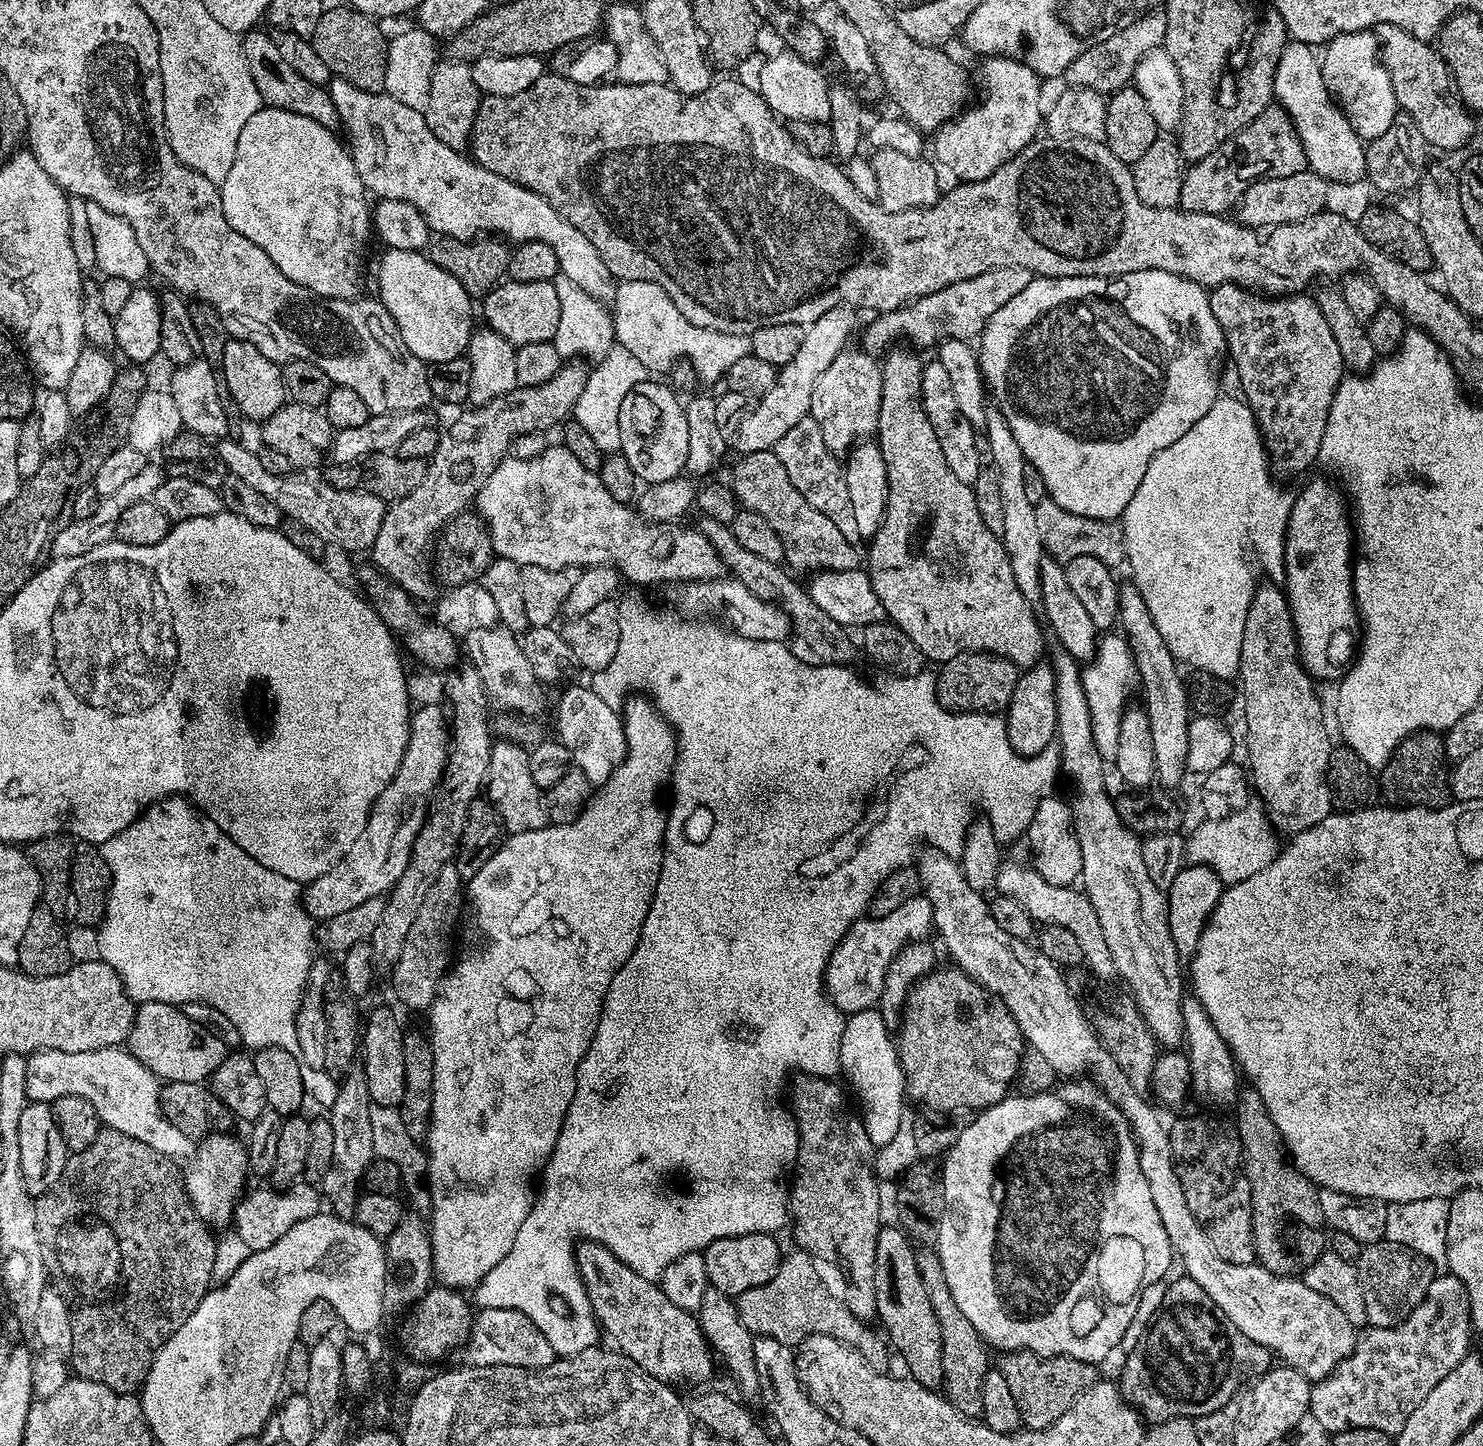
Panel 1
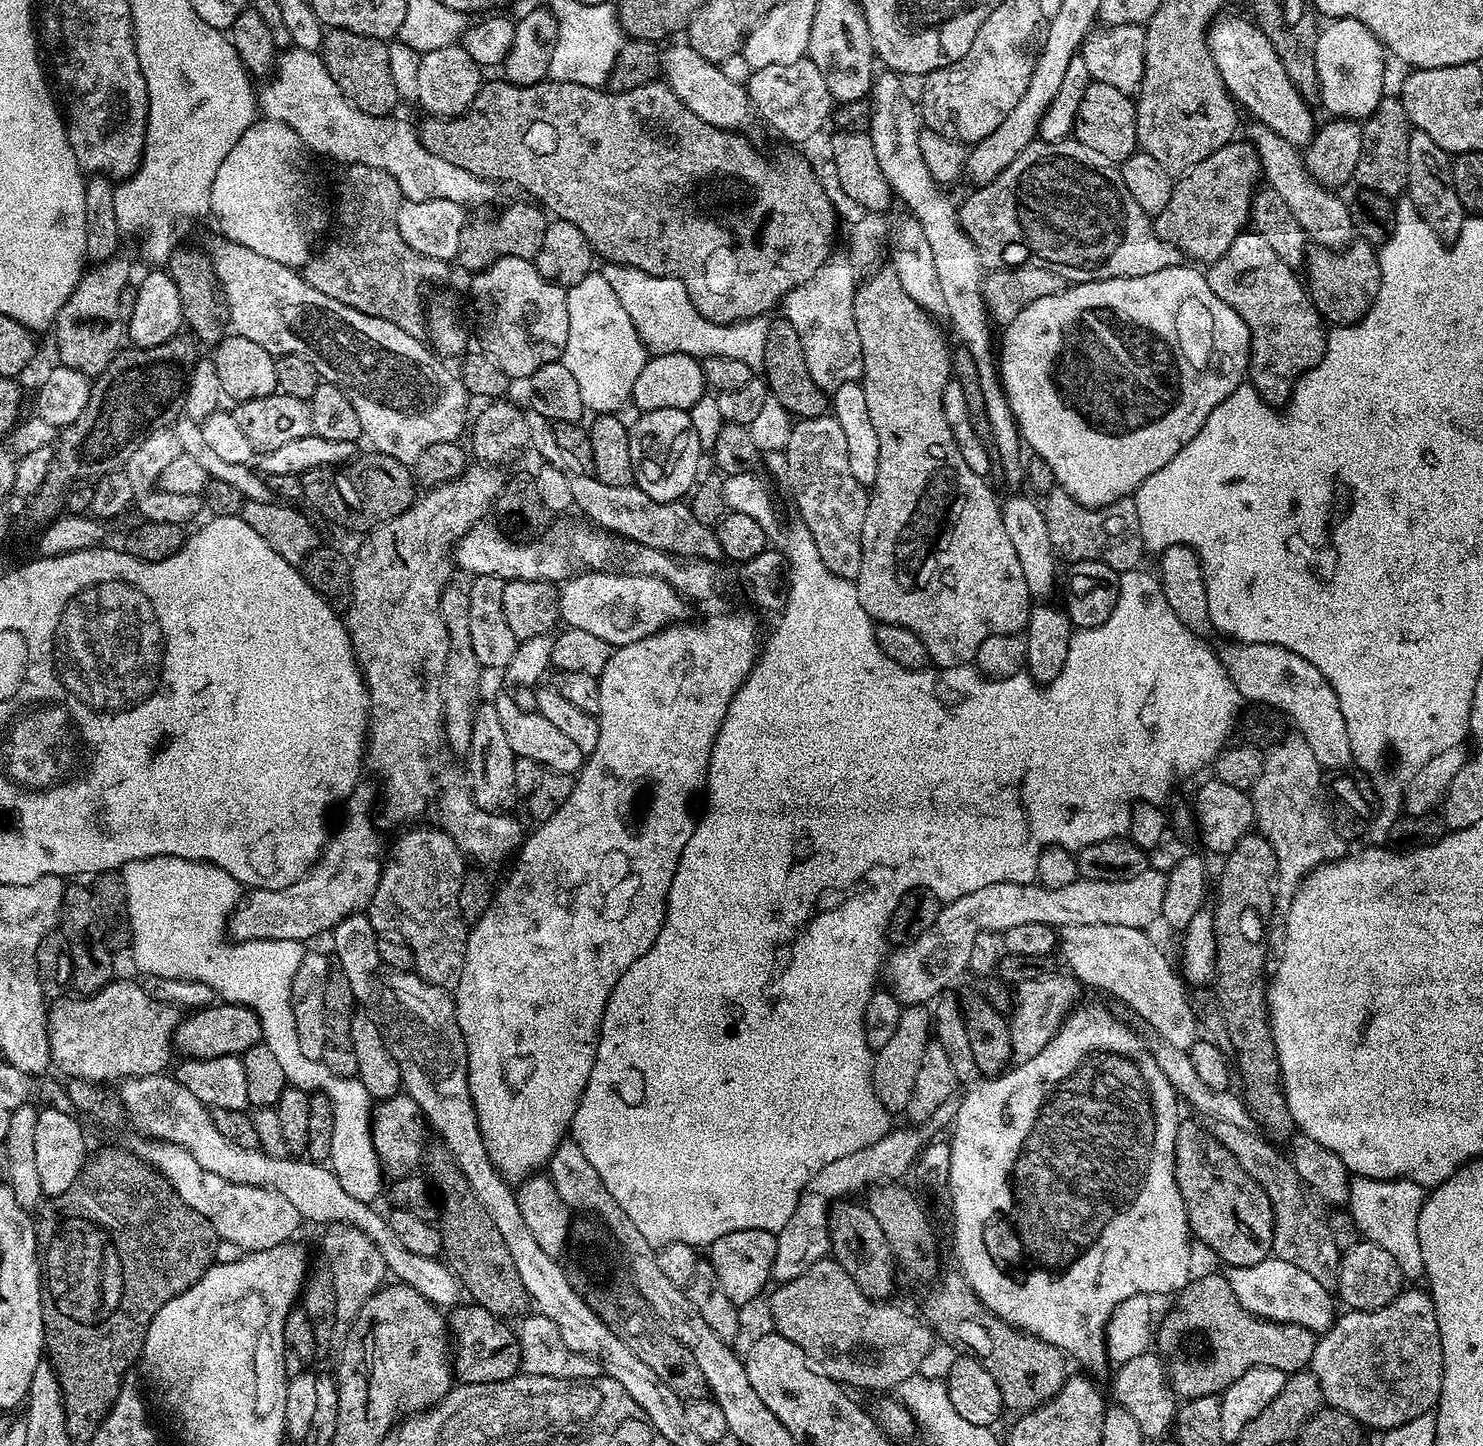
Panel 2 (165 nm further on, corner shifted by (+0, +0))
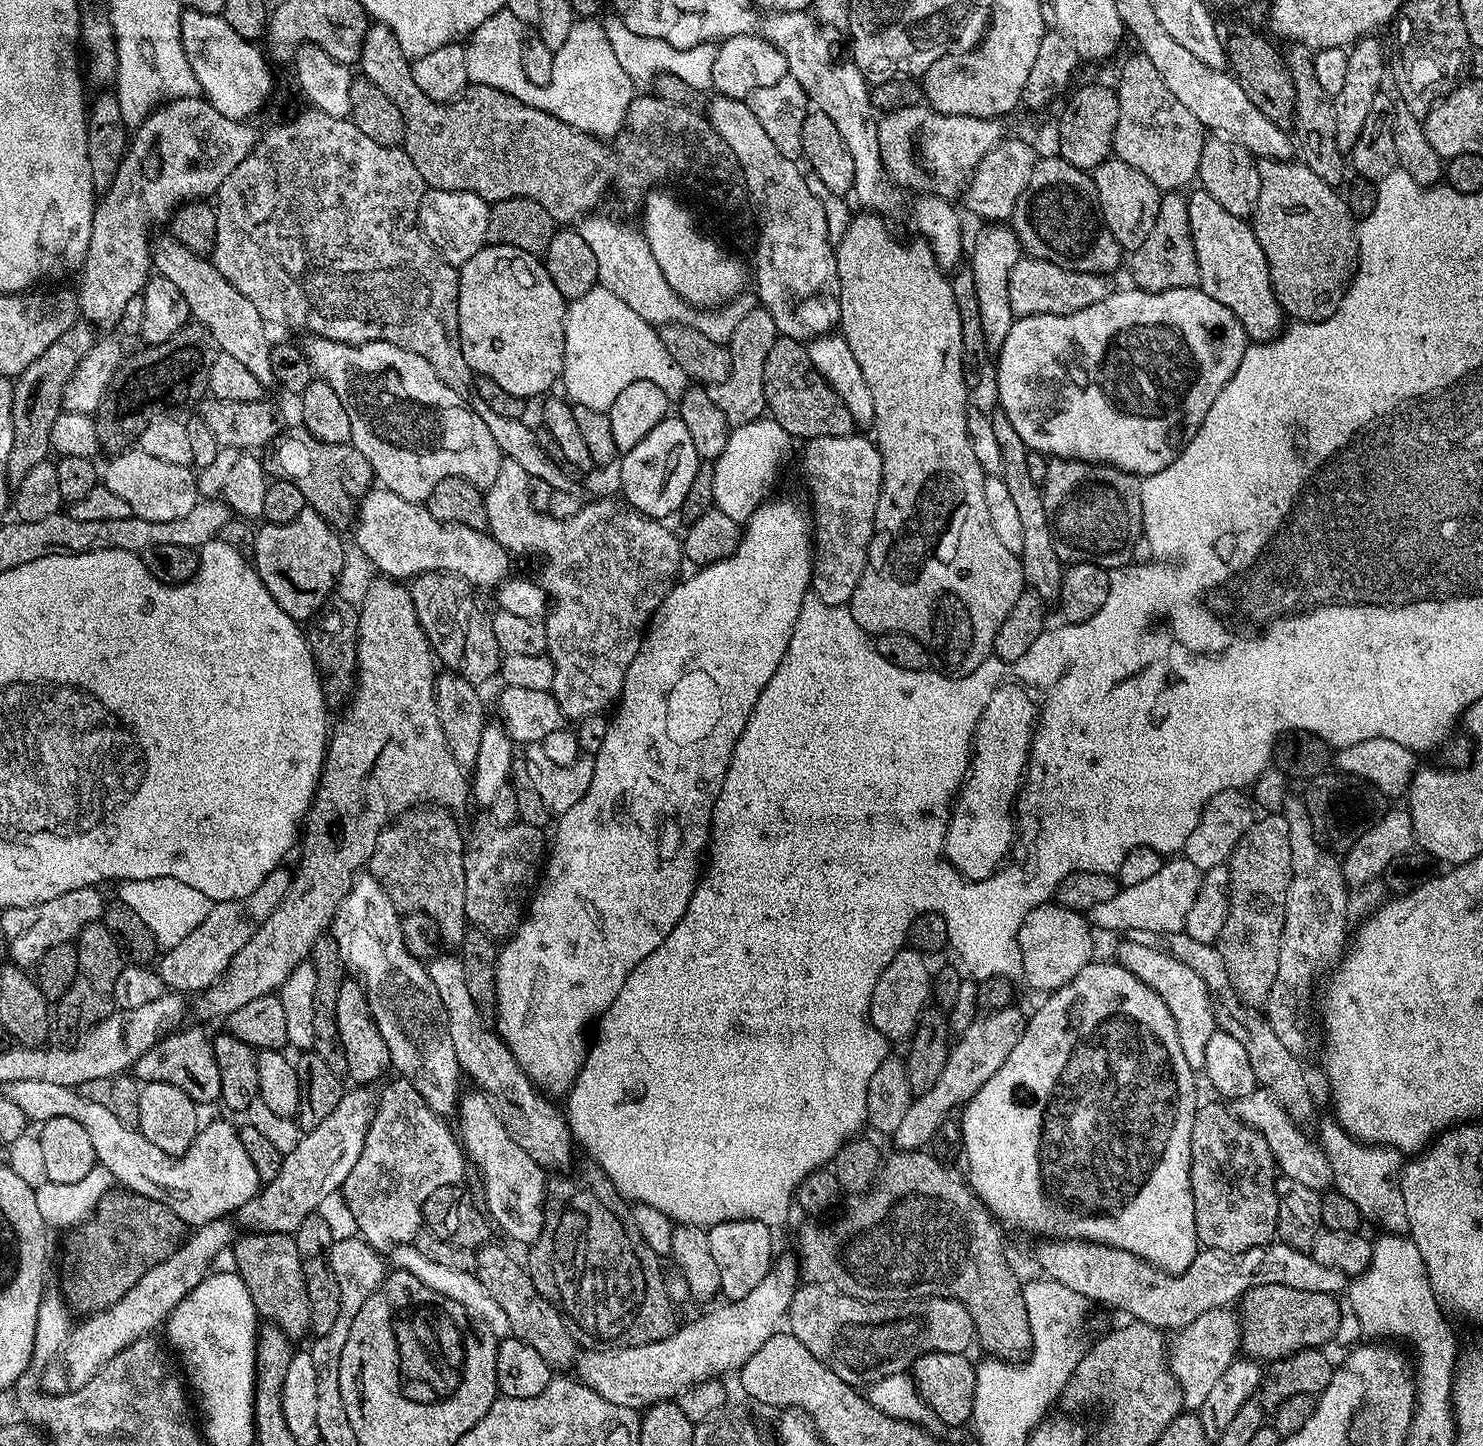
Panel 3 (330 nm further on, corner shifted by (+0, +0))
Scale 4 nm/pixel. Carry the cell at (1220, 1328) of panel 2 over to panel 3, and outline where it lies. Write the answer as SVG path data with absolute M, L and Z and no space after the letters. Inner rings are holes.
M1285 1284L1249 1288L1242 1297L1241 1349L1257 1361L1271 1362L1307 1348L1324 1348L1327 1340L1340 1328L1342 1304L1336 1300L1339 1299L1333 1294L1294 1290L1294 1286Z

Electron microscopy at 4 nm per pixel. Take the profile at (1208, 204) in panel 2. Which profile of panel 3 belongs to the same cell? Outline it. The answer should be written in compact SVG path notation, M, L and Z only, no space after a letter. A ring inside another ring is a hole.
M1179 191L1161 195L1154 230L1150 230L1146 242L1134 249L1131 256L1131 283L1144 292L1165 292L1199 285L1198 258L1194 254L1192 231L1188 221L1188 201Z

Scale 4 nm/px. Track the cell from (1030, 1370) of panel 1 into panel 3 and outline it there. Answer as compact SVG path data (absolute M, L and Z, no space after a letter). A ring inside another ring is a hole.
M899 1150L893 1151L893 1156L883 1161L880 1165L880 1171L878 1175L873 1179L871 1187L865 1189L862 1192L857 1192L855 1194L849 1195L847 1199L843 1201L842 1209L844 1208L844 1213L841 1214L837 1220L832 1220L829 1224L804 1224L800 1228L800 1233L796 1236L796 1244L800 1247L800 1252L798 1251L798 1263L800 1266L800 1271L802 1273L803 1279L805 1281L814 1283L814 1284L827 1284L829 1288L837 1288L842 1294L846 1294L847 1296L853 1296L854 1298L858 1298L859 1300L875 1300L877 1302L903 1302L906 1300L917 1300L918 1298L922 1298L923 1296L949 1296L952 1300L960 1300L966 1306L966 1310L970 1310L970 1318L974 1318L974 1326L976 1327L976 1340L978 1344L981 1344L982 1347L985 1348L987 1355L989 1357L996 1357L998 1360L1004 1360L1007 1362L1016 1362L1021 1358L1027 1357L1029 1353L1029 1349L1032 1346L1032 1338L1030 1332L1030 1324L1027 1322L1027 1314L1026 1314L1026 1305L1023 1302L1023 1294L1021 1292L1022 1280L1016 1277L1016 1272L1012 1269L1012 1264L1008 1261L1008 1256L1004 1253L1004 1244L1000 1241L1000 1231L1002 1231L1001 1225L997 1223L994 1219L991 1212L988 1211L987 1208L984 1207L984 1204L976 1197L976 1193L972 1191L971 1187L963 1179L960 1180L955 1176L954 1173L951 1172L950 1169L947 1168L946 1165L943 1164L940 1160L935 1160L934 1157L931 1156L931 1151L928 1150L917 1150L914 1152L902 1152Z

